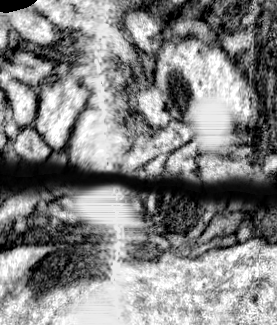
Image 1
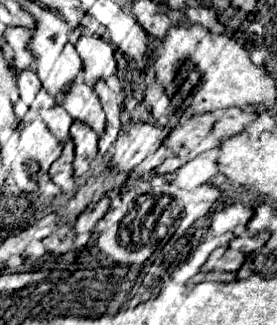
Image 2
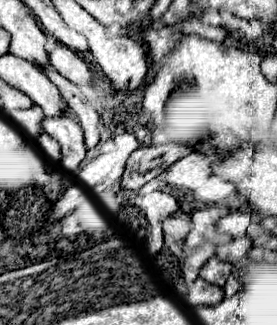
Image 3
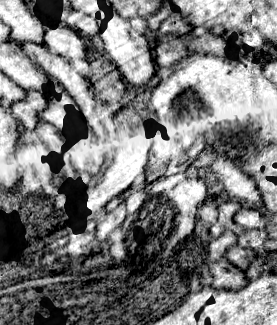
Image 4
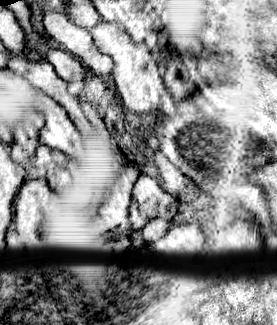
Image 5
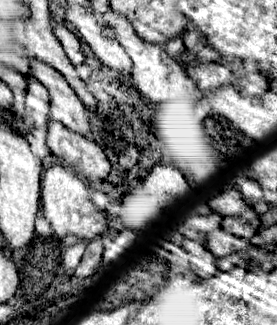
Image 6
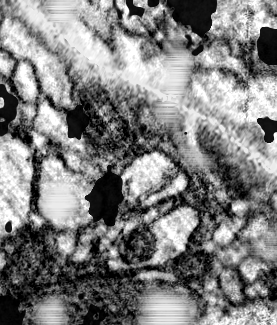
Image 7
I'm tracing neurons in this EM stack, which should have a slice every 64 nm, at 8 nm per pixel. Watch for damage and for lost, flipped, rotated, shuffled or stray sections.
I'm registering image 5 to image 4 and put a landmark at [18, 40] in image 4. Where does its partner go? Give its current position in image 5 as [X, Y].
[29, 69]

